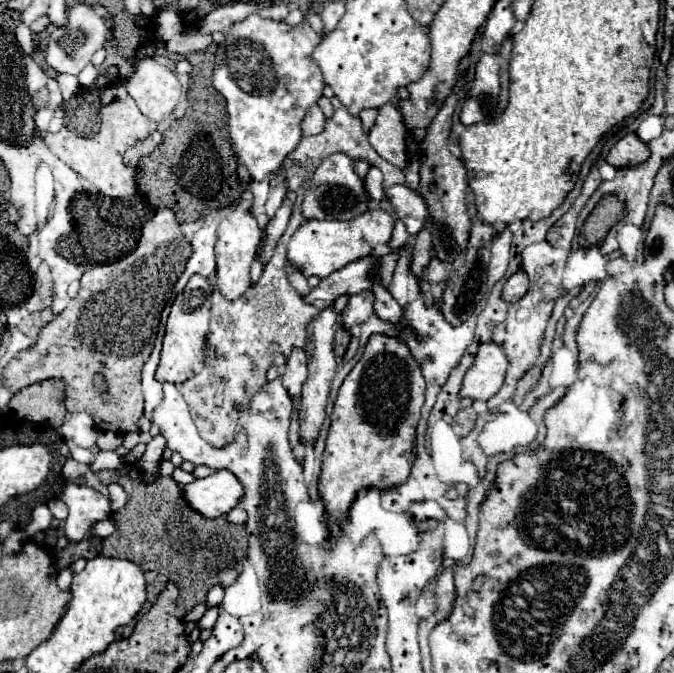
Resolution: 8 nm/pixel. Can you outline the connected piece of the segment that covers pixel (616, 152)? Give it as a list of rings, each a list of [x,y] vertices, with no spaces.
[[[626,134],[610,148],[606,162],[612,164],[614,168],[626,168],[626,166],[638,166],[646,162],[648,156],[650,156],[650,150],[638,136]]]

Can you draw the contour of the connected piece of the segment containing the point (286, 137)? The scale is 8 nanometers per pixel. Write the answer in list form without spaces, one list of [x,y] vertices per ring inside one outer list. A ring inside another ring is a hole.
[[[254,14],[244,22],[236,22],[228,30],[226,40],[218,46],[214,66],[216,72],[212,84],[228,102],[228,126],[232,148],[238,158],[238,164],[250,172],[252,180],[266,180],[272,172],[276,172],[282,160],[298,146],[302,138],[300,122],[306,110],[318,102],[324,88],[320,68],[316,68],[316,60],[312,60],[312,52],[320,44],[320,40],[322,36],[314,32],[314,28],[308,22],[288,26],[284,22],[274,22]]]

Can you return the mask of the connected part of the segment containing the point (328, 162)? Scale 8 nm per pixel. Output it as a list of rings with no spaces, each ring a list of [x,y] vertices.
[[[342,152],[328,156],[314,172],[310,190],[306,192],[306,196],[302,200],[302,216],[306,220],[310,220],[310,218],[316,218],[316,220],[352,220],[352,218],[364,214],[366,210],[368,210],[368,200],[366,200],[364,182],[354,172],[352,160]]]

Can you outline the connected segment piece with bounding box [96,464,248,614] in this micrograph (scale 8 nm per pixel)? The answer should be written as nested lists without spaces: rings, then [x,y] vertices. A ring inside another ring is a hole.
[[[124,464],[120,470],[102,470],[96,474],[102,484],[116,482],[128,494],[128,504],[118,512],[112,512],[116,530],[102,542],[102,556],[124,558],[140,564],[146,576],[148,598],[140,614],[146,614],[154,606],[158,594],[168,582],[180,588],[182,610],[188,612],[194,604],[202,604],[212,586],[230,586],[236,582],[246,560],[246,526],[230,524],[226,516],[216,520],[202,518],[182,498],[180,484],[168,476],[158,478],[154,484],[140,480],[140,470],[134,464]]]

